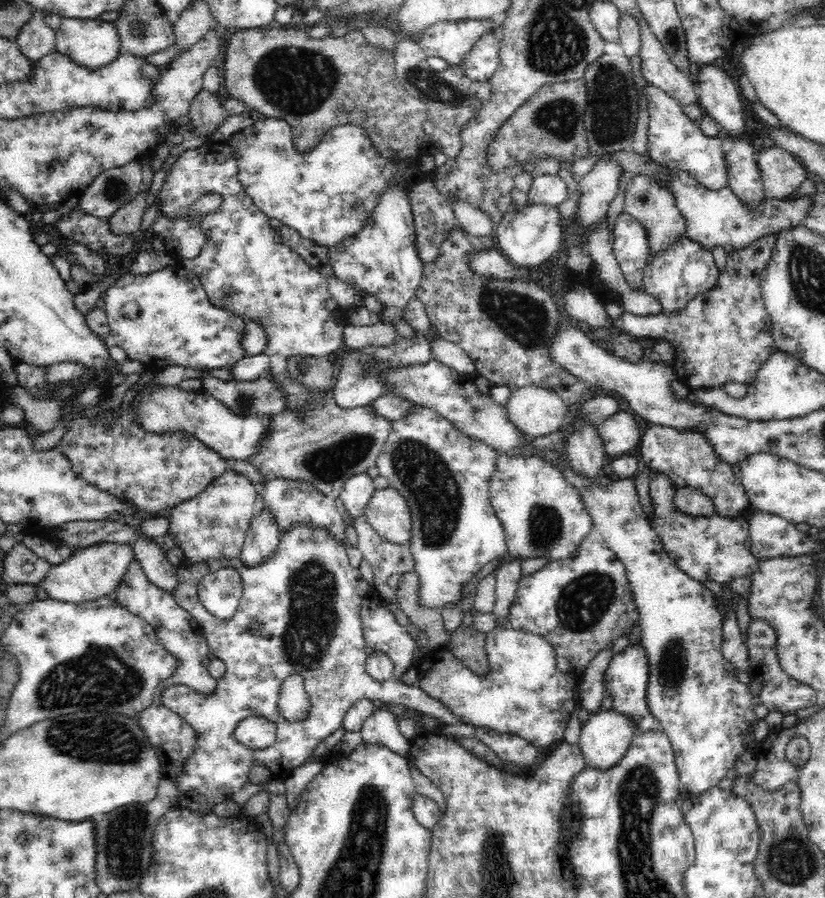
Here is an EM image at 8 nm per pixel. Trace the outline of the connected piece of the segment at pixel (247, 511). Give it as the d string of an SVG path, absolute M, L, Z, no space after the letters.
M229 468L204 492L174 506L166 516L170 522L166 534L171 534L176 539L176 546L182 549L184 558L181 562L202 563L208 559L240 556L249 522L256 514L256 498L254 483Z

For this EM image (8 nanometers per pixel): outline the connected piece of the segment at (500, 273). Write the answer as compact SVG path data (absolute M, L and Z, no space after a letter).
M498 248L478 250L476 254L470 254L468 258L471 260L471 270L475 274L493 277L500 281L516 278L518 274L519 268L515 268L511 260L508 260Z

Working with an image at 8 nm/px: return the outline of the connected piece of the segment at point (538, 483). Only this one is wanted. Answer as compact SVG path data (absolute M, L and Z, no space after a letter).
M499 455L489 487L492 508L495 510L496 517L502 521L506 533L505 558L509 560L536 557L546 557L552 560L571 557L577 551L582 539L590 534L592 519L580 493L561 476L561 472L555 465L545 462L540 456L512 458L508 455Z

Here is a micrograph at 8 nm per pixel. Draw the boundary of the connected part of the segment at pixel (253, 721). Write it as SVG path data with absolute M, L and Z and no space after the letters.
M250 716L240 720L232 735L253 750L264 750L276 742L277 729L274 722L260 716Z

